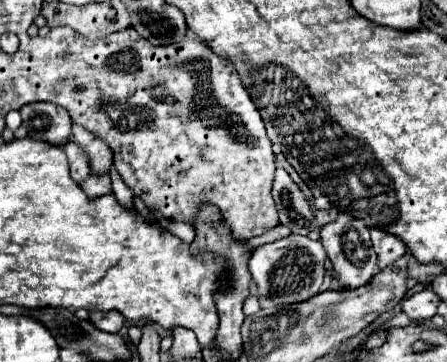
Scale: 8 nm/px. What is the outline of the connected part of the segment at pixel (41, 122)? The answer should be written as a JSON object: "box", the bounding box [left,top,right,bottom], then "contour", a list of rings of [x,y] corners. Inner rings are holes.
{"box":[20,103,72,147],"contour":[[[30,103],[20,109],[20,115],[28,137],[58,147],[72,141],[72,121],[66,109],[52,103]]]}

